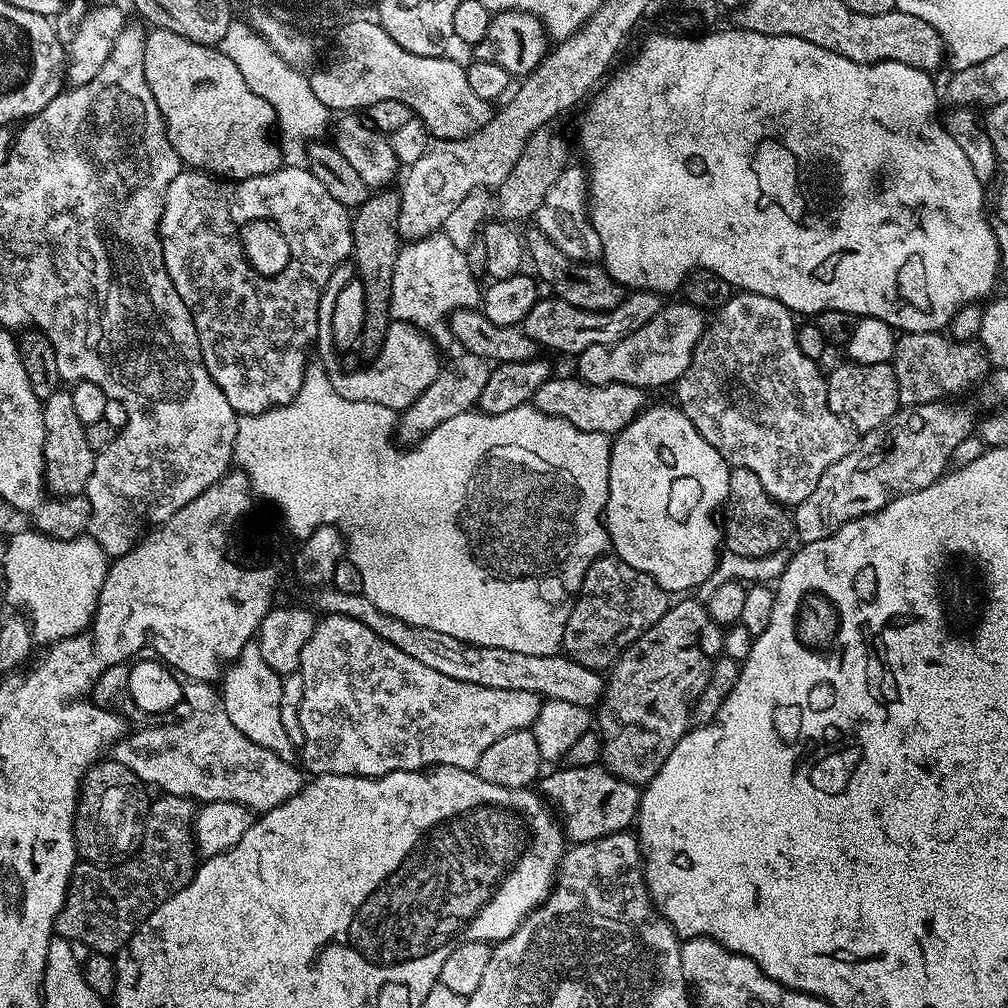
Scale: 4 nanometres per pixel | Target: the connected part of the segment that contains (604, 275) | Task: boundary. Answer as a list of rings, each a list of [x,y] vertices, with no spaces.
[[[529,228],[528,236],[526,232],[523,237],[527,259],[536,267],[535,275],[552,287],[551,295],[555,299],[565,300],[570,302],[570,306],[578,306],[591,312],[609,312],[624,301],[624,285],[617,284],[616,279],[603,266],[596,262],[572,259],[562,250],[558,250],[558,246],[550,238],[546,238],[546,234],[539,228]]]

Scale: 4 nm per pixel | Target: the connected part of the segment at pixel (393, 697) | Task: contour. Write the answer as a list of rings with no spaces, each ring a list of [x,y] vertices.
[[[324,614],[316,621],[316,629],[302,646],[298,675],[302,682],[302,702],[300,703],[300,721],[302,722],[302,768],[305,773],[313,777],[318,776],[385,776],[391,772],[419,772],[431,769],[438,764],[454,766],[456,768],[475,769],[478,758],[482,758],[486,746],[498,742],[502,734],[512,732],[516,728],[531,729],[538,718],[538,710],[542,703],[541,697],[530,690],[490,690],[490,686],[474,686],[470,682],[458,682],[454,678],[446,678],[446,674],[438,674],[438,670],[430,670],[430,666],[422,666],[418,658],[410,658],[410,654],[402,654],[398,646],[390,646],[386,638],[378,638],[370,626],[362,626],[349,616],[331,616]]]

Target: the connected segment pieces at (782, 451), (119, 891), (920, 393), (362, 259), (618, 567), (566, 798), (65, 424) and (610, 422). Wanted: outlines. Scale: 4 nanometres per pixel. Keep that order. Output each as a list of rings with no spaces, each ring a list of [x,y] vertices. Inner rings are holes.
[[[737,291],[720,308],[715,309],[713,316],[716,317],[713,320],[711,317],[707,321],[704,337],[692,351],[690,366],[674,385],[675,403],[684,411],[686,418],[690,418],[690,422],[694,422],[694,426],[700,431],[702,438],[706,438],[706,442],[710,442],[710,446],[714,446],[714,450],[718,450],[718,454],[722,454],[722,458],[729,466],[754,470],[754,474],[758,474],[758,482],[762,482],[762,486],[766,486],[766,494],[770,494],[770,498],[774,498],[778,503],[785,506],[801,504],[803,500],[810,498],[810,494],[814,490],[814,486],[818,486],[822,474],[826,474],[826,470],[830,466],[834,466],[834,462],[838,462],[838,458],[846,458],[846,454],[850,454],[850,450],[854,450],[858,433],[848,421],[838,414],[834,414],[834,410],[830,410],[825,373],[823,371],[820,373],[821,365],[817,361],[806,358],[806,355],[799,350],[796,341],[797,317],[789,308],[782,306],[782,302],[778,302],[774,298],[766,298],[762,294]]]
[[[187,796],[157,797],[147,805],[142,831],[131,855],[111,866],[80,862],[73,868],[64,905],[56,919],[55,935],[77,945],[85,944],[85,949],[93,952],[119,953],[159,904],[191,882],[198,867],[194,847],[197,805]]]
[[[943,331],[903,333],[895,341],[890,363],[898,378],[898,398],[904,406],[959,397],[959,392],[974,387],[979,376],[987,377],[990,372],[988,357],[979,343],[958,341]]]
[[[384,188],[369,195],[352,216],[352,262],[356,278],[363,284],[366,314],[358,344],[361,349],[364,347],[368,358],[375,357],[380,351],[388,325],[393,321],[390,296],[393,293],[393,266],[396,265],[396,254],[400,248],[395,229],[399,213],[399,193],[395,189]]]
[[[615,554],[599,556],[586,570],[580,590],[569,607],[568,621],[564,627],[563,651],[571,660],[582,666],[597,670],[607,669],[616,663],[616,657],[623,649],[633,644],[650,626],[654,626],[654,622],[658,622],[662,614],[666,614],[669,606],[669,593],[665,592],[662,586],[658,586],[658,582],[654,582],[650,574],[634,570],[634,566],[630,566]]]
[[[599,763],[577,768],[560,767],[549,776],[548,773],[541,775],[538,791],[558,813],[562,831],[572,844],[590,842],[615,832],[623,832],[635,821],[640,811],[641,794],[637,785],[618,778]]]
[[[61,386],[50,398],[42,401],[44,423],[44,483],[49,493],[57,497],[79,496],[88,487],[88,479],[94,470],[96,453],[86,442],[86,430],[73,409],[71,391]]]
[[[557,375],[547,380],[534,397],[534,406],[551,416],[562,418],[578,430],[587,432],[621,432],[629,422],[645,407],[645,389],[635,388],[629,384],[586,384],[579,378],[571,380],[568,376]]]

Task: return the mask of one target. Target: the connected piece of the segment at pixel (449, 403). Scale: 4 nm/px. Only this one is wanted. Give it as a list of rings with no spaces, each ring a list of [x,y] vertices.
[[[463,350],[457,351],[457,356],[439,369],[437,376],[430,386],[414,402],[398,416],[398,432],[405,436],[408,442],[415,442],[425,436],[431,428],[437,428],[446,422],[446,418],[454,418],[463,412],[471,412],[477,407],[486,378],[490,371],[489,361],[478,354],[470,354]]]

